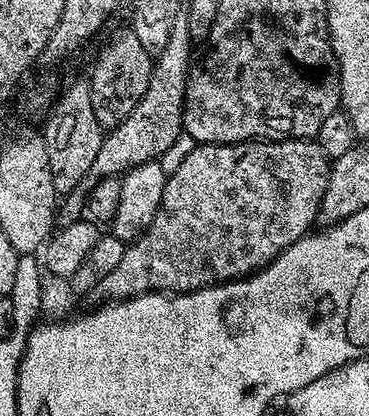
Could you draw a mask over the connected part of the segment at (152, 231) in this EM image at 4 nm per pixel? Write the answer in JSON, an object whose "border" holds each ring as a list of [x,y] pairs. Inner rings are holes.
{"border":[[[257,138],[245,140],[242,144],[197,144],[194,150],[190,150],[190,154],[186,154],[182,166],[178,166],[178,170],[174,170],[173,173],[166,176],[162,202],[154,214],[152,225],[137,240],[131,241],[125,247],[122,262],[118,262],[117,268],[112,273],[106,274],[106,278],[102,278],[102,282],[98,282],[94,296],[97,296],[97,301],[100,302],[115,302],[133,300],[135,296],[145,296],[147,292],[163,292],[165,294],[196,292],[200,288],[209,288],[215,284],[226,284],[229,280],[243,280],[244,277],[259,272],[270,262],[274,262],[274,258],[278,258],[290,246],[294,246],[294,242],[298,242],[313,231],[320,214],[322,196],[326,194],[329,167],[330,159],[323,152],[322,146],[312,138],[303,140]]]}

